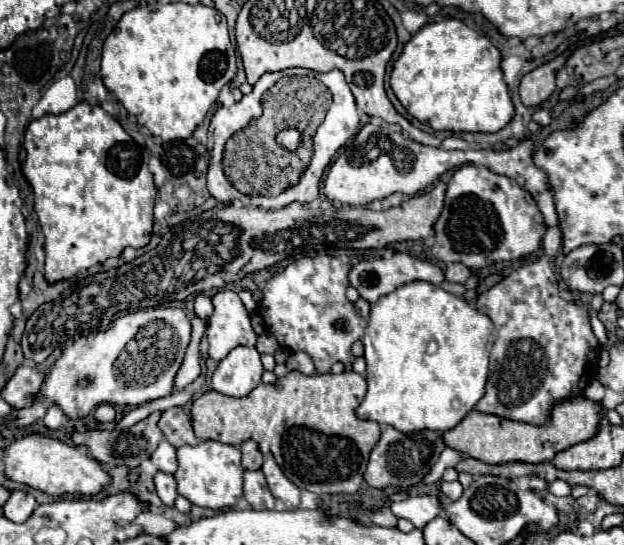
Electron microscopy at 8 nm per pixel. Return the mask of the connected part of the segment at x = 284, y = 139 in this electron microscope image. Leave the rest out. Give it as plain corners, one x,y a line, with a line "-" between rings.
281,130
281,132
275,136
275,140
277,140
277,144
279,144
281,148
293,152
293,150
297,150
297,146
299,146
301,134
299,134
297,130

